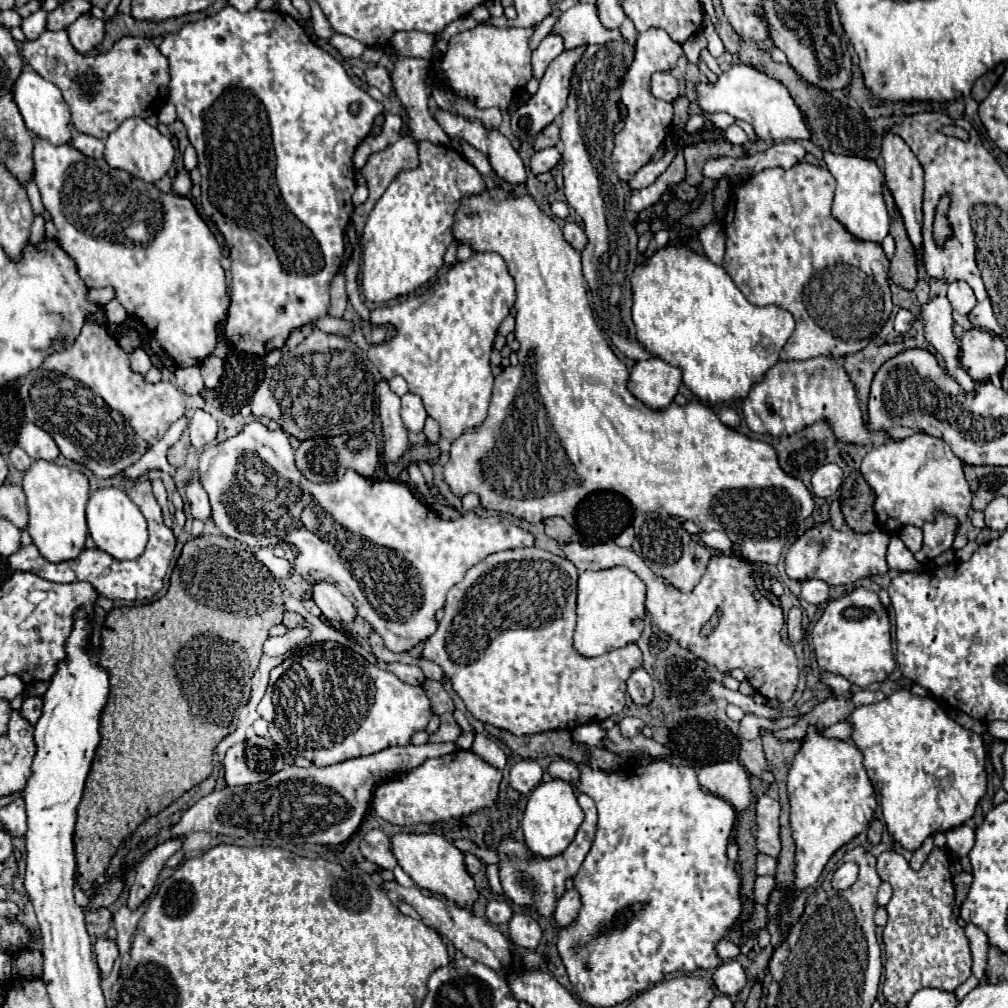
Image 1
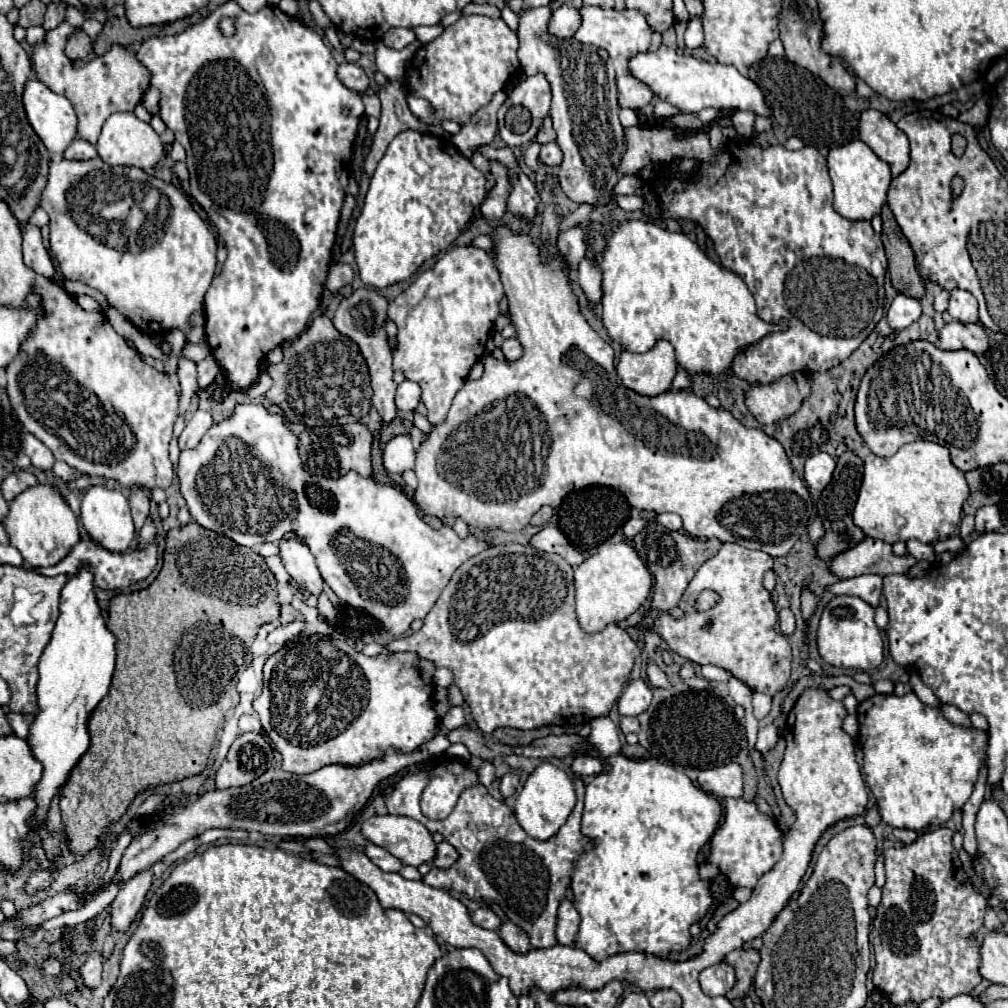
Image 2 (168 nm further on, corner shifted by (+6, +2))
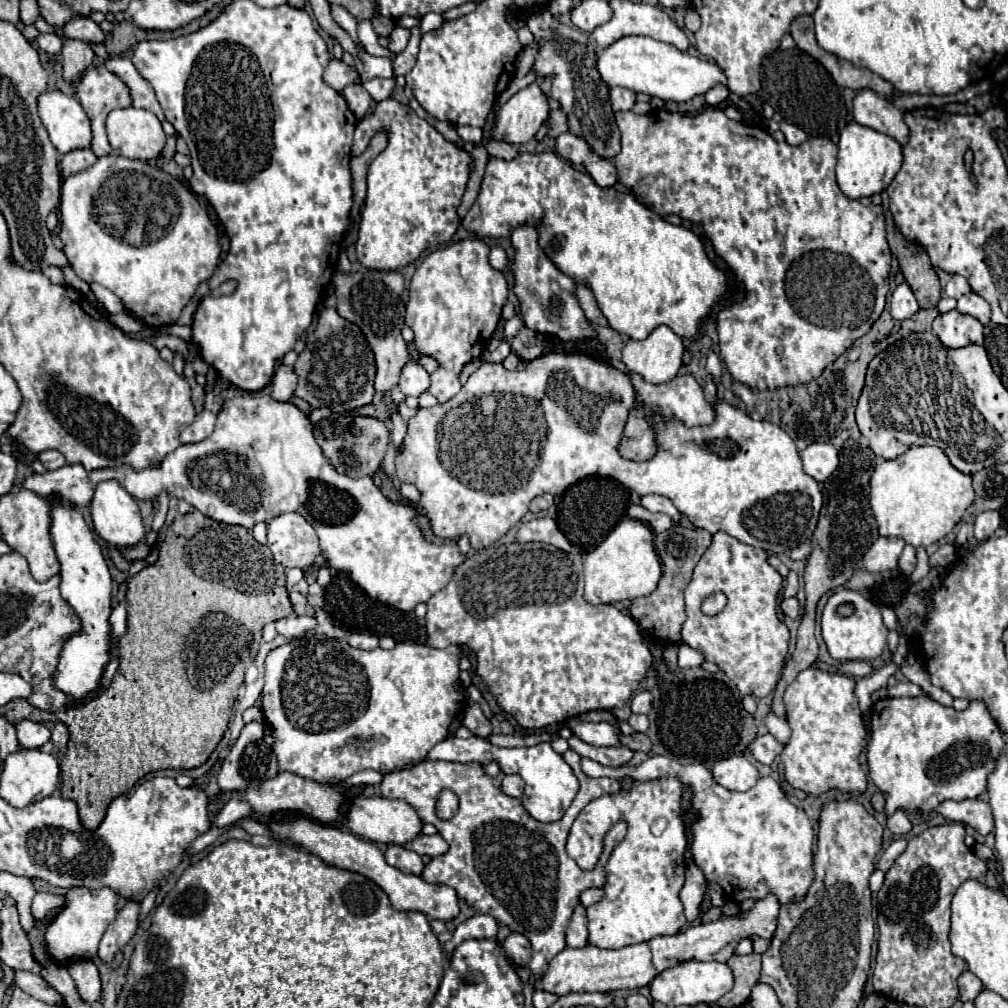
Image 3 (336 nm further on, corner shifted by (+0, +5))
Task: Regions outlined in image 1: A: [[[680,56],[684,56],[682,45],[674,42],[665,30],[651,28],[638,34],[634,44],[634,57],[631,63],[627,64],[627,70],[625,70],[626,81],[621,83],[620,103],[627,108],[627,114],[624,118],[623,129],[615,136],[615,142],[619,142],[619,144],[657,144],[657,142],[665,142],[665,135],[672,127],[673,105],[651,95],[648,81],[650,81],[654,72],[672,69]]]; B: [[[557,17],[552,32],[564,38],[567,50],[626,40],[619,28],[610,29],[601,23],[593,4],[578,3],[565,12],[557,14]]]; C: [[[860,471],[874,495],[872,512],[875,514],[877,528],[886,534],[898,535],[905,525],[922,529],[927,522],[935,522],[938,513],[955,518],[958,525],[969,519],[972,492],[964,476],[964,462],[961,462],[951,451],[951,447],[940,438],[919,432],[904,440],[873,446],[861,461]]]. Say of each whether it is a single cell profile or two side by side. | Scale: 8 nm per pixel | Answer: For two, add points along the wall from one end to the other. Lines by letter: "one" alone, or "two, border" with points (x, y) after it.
A: one
B: one
C: one

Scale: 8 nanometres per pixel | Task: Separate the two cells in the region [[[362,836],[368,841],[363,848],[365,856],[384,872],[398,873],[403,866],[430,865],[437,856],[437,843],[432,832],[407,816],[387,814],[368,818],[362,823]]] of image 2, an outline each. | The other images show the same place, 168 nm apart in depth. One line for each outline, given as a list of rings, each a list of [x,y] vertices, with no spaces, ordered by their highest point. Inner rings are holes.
[[[380,815],[368,818],[362,823],[362,836],[367,841],[373,842],[376,846],[381,846],[388,850],[404,866],[417,868],[421,864],[431,864],[437,856],[437,843],[432,832],[427,830],[421,822],[407,818],[407,816]]]
[[[368,841],[367,845],[364,846],[363,851],[365,856],[373,862],[377,867],[380,867],[381,870],[388,873],[398,873],[401,868],[403,868],[403,863],[399,861],[398,858],[395,858],[393,854],[381,848],[381,846],[376,846],[373,842]]]

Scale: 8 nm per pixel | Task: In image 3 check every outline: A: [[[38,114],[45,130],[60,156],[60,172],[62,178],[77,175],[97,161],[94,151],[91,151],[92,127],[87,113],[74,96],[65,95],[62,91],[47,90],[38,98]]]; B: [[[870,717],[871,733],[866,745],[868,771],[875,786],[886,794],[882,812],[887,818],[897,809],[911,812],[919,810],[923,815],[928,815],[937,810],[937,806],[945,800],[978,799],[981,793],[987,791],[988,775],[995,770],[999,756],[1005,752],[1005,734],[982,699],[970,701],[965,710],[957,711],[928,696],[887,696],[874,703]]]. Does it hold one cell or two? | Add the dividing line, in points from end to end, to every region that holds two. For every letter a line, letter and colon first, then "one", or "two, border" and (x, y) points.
A: two, border (89, 148), (74, 148), (61, 155)
B: one

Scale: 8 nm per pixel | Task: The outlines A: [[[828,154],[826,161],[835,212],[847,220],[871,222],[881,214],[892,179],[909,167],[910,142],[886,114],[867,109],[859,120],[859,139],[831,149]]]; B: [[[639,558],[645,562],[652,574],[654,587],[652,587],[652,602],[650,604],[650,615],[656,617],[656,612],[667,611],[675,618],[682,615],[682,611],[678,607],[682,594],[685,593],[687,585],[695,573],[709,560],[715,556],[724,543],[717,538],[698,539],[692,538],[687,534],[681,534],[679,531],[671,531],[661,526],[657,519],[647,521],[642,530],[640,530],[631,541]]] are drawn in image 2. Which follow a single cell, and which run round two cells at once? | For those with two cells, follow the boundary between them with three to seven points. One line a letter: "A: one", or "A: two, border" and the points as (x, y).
A: two, border (859, 139), (888, 166), (892, 178)
B: one

